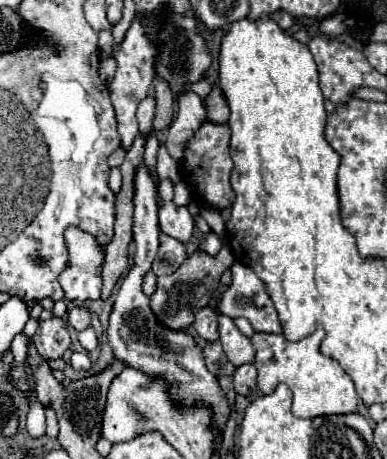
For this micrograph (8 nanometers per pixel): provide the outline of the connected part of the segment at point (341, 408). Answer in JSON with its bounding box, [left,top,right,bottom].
[251,329,357,417]

